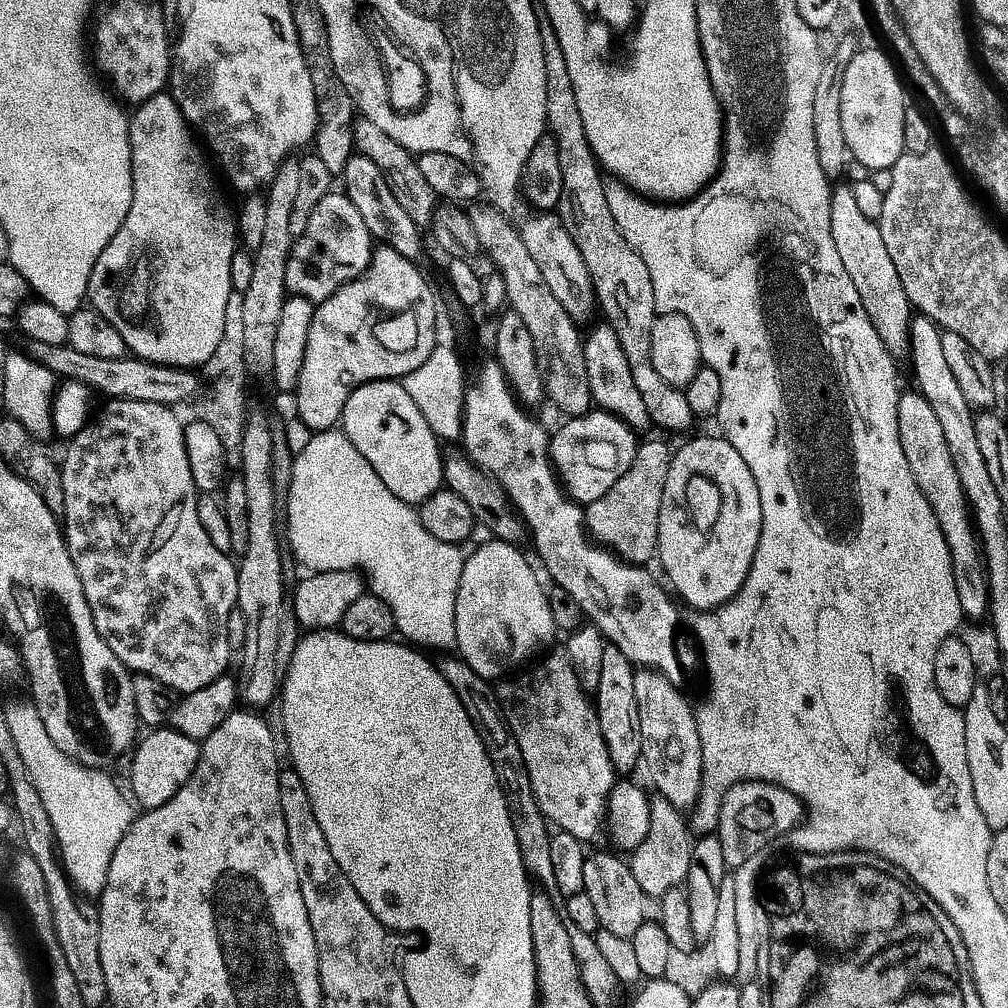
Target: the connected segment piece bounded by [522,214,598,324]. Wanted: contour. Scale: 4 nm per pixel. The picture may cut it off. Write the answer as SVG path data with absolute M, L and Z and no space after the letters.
M536 214L533 220L528 220L522 225L522 235L526 242L526 250L530 250L534 262L538 262L538 270L546 279L546 284L554 298L558 299L562 308L577 324L588 321L594 310L596 311L597 298L593 290L589 268L581 251L578 250L574 238L568 233L567 227L559 215Z

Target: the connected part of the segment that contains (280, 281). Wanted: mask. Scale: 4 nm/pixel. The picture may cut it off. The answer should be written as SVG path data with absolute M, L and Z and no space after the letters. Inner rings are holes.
M296 158L285 161L280 173L267 193L268 215L266 235L262 248L255 251L256 265L252 268L252 281L248 284L248 293L244 296L245 362L254 373L271 369L274 358L274 342L278 338L278 326L282 322L282 310L290 293L287 286L288 262L292 258L292 207L300 200L300 191L304 188L304 176L300 173L300 164Z

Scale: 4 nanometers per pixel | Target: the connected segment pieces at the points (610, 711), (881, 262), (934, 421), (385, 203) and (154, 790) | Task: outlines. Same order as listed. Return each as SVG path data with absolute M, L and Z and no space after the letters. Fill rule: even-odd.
M605 645L601 660L600 684L594 698L601 734L617 773L632 771L641 761L641 732L634 693L635 665L616 646Z
M837 187L831 193L832 234L838 255L842 258L846 272L849 274L850 280L854 282L866 310L870 310L875 318L896 316L889 324L877 323L878 338L882 338L882 342L889 352L893 354L907 353L910 348L910 331L914 323L912 303L906 298L902 278L898 278L898 270L890 258L890 253L886 251L886 242L882 242L879 223L866 218L866 214L862 214L858 200L852 193L852 188L845 187L840 189Z
M911 390L905 396L899 397L898 406L898 434L903 454L910 465L910 472L923 496L930 502L931 508L936 512L938 522L942 526L949 550L953 554L953 572L956 575L958 596L961 599L961 608L965 617L970 621L983 621L990 610L982 610L982 586L988 586L985 569L972 556L980 556L982 540L978 535L977 525L974 523L973 513L963 481L958 478L956 463L950 454L946 434L943 433L942 424L934 414L930 402L920 395L919 391Z
M359 154L353 155L352 161L346 166L342 177L342 183L346 187L346 195L352 199L354 206L358 206L358 214L366 221L366 226L371 230L377 241L383 242L387 247L393 248L400 256L408 260L419 261L419 256L424 252L424 240L422 229L402 210L402 202L394 198L394 190L386 182L382 170L370 162L370 158Z
M164 726L159 730L152 730L149 735L135 747L132 762L132 792L135 803L141 804L144 810L164 808L172 798L195 774L199 766L201 745L191 740L186 734L177 732L171 726ZM136 795L136 798L135 796Z

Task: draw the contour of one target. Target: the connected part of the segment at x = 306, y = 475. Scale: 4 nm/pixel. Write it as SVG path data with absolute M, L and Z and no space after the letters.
M329 430L311 437L313 440L305 446L304 449L295 457L292 468L291 487L287 491L288 495L288 538L286 540L290 545L291 551L295 553L298 561L302 562L305 569L317 572L369 572L372 575L372 584L370 580L370 588L375 595L384 600L389 608L392 609L393 616L396 617L396 626L399 635L404 635L405 641L411 642L413 645L425 644L426 647L432 648L436 644L436 640L441 640L442 643L451 645L455 641L455 600L459 590L459 580L462 578L464 563L466 561L465 554L460 552L461 549L454 544L442 542L430 534L430 530L426 530L426 526L420 520L420 513L415 507L406 502L402 502L389 488L386 482L382 482L382 478L378 478L378 474L374 470L374 466L370 466L370 462L366 462L366 458L362 458L360 451L348 441L348 437L340 430Z

